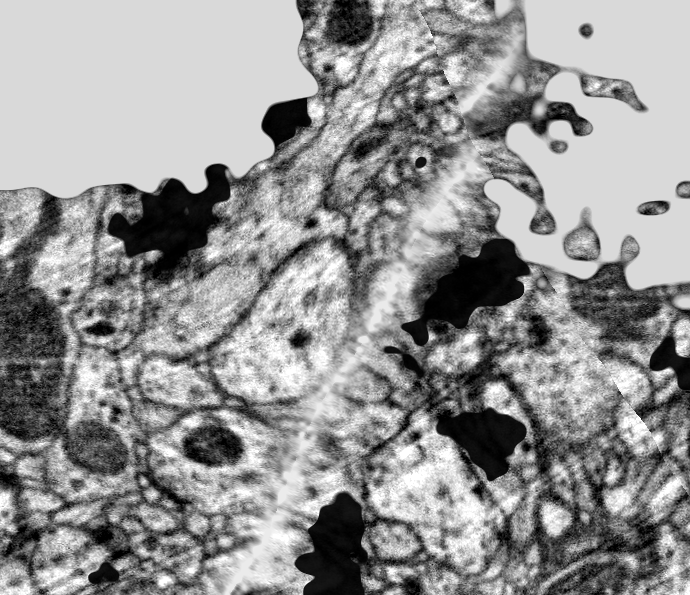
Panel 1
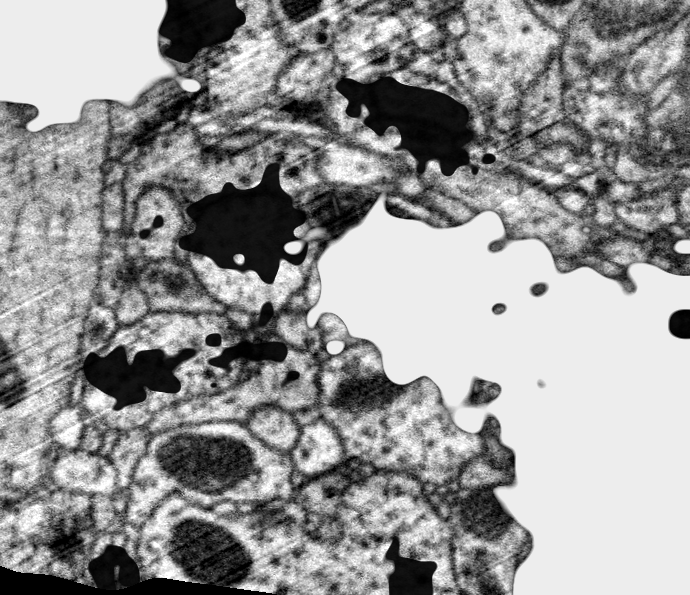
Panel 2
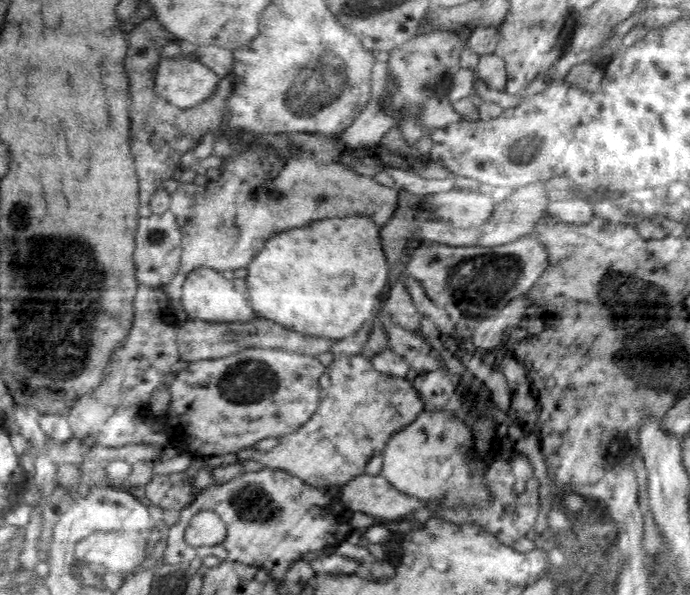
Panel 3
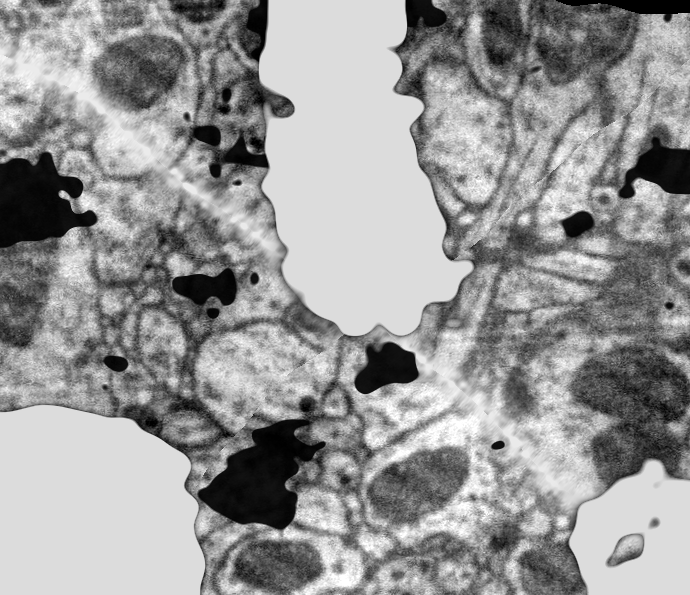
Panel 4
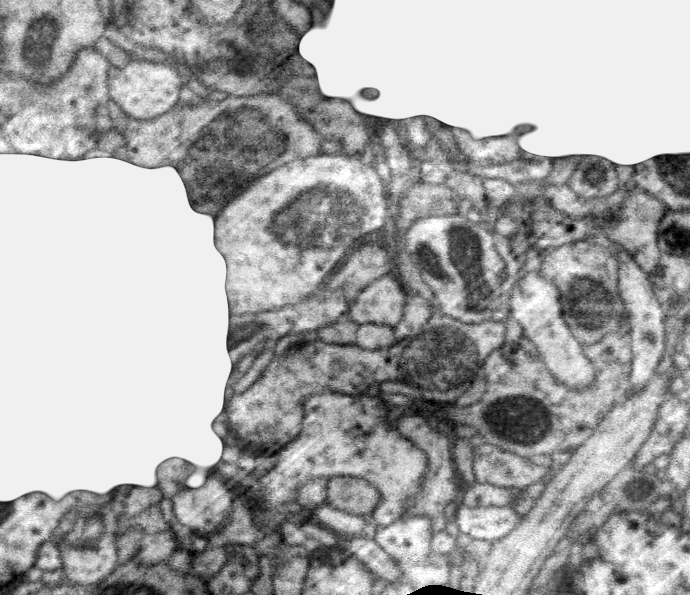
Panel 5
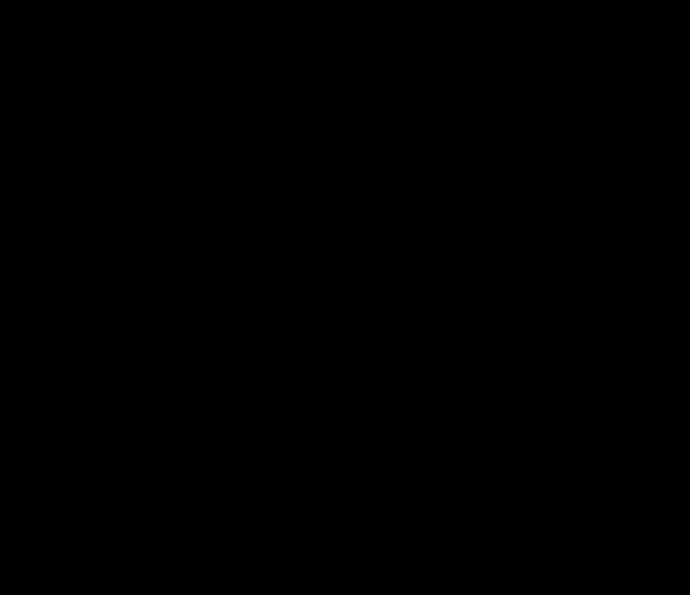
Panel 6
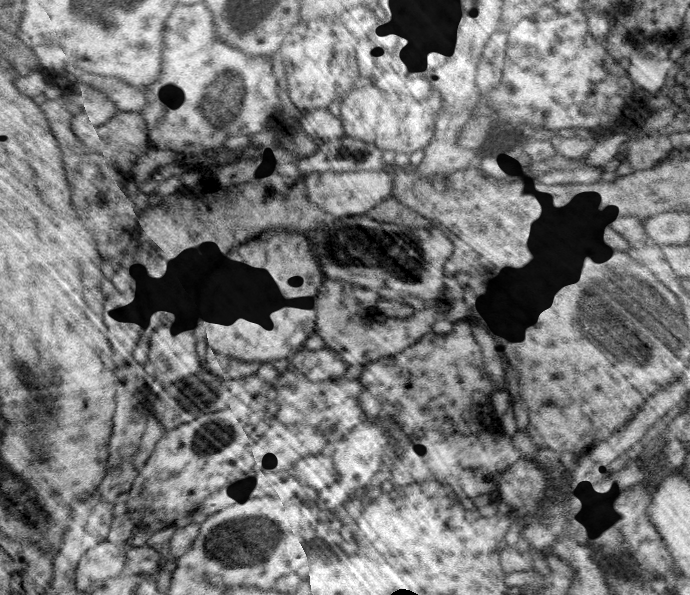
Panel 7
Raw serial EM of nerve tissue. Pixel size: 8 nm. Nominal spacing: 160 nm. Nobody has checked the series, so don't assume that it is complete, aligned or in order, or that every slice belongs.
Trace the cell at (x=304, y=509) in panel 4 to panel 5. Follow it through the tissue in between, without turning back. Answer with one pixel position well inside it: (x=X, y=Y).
(x=353, y=495)

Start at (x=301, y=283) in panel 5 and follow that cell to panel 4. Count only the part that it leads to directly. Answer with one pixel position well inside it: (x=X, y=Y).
(x=259, y=380)

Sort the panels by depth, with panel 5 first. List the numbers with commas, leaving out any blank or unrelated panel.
5, 1, 3, 7, 2, 4

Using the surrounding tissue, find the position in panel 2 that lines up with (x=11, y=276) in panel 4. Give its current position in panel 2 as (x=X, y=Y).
(x=17, y=109)

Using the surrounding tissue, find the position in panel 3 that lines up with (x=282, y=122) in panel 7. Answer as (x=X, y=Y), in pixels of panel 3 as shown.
(x=359, y=128)

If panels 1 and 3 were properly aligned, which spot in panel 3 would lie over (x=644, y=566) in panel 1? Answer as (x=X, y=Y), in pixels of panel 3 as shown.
(x=660, y=548)

